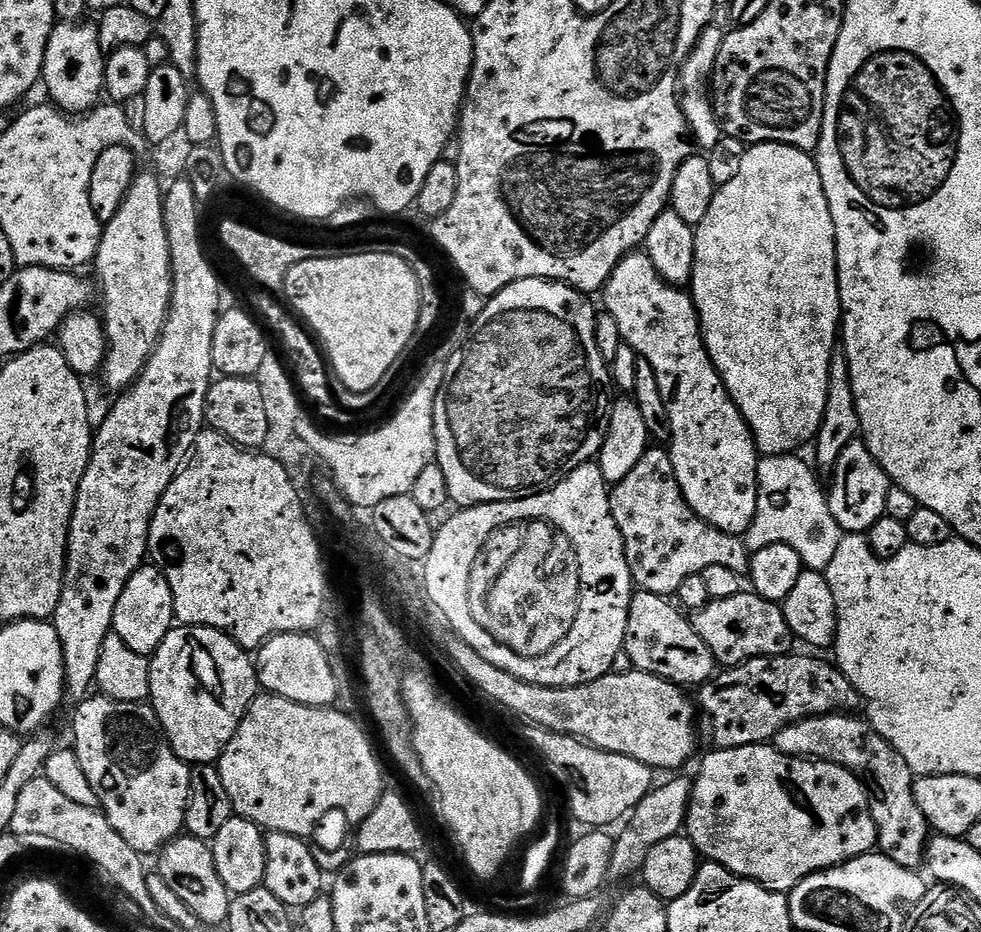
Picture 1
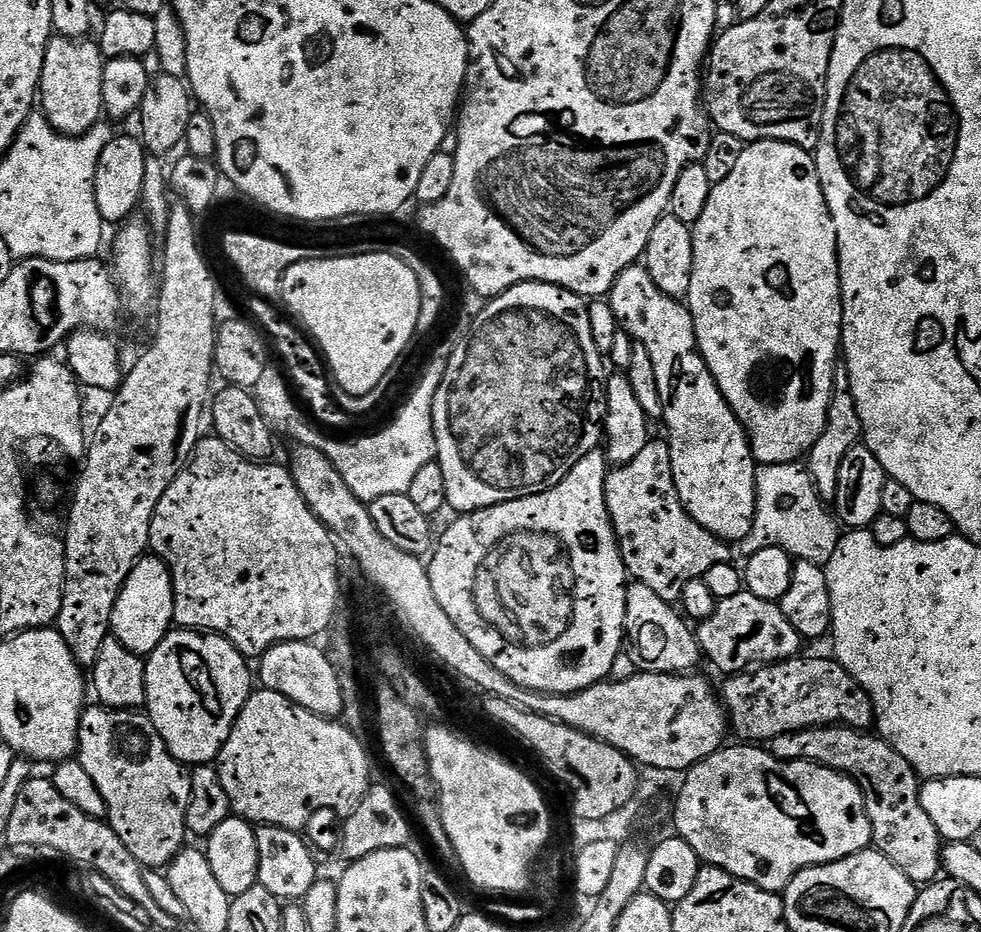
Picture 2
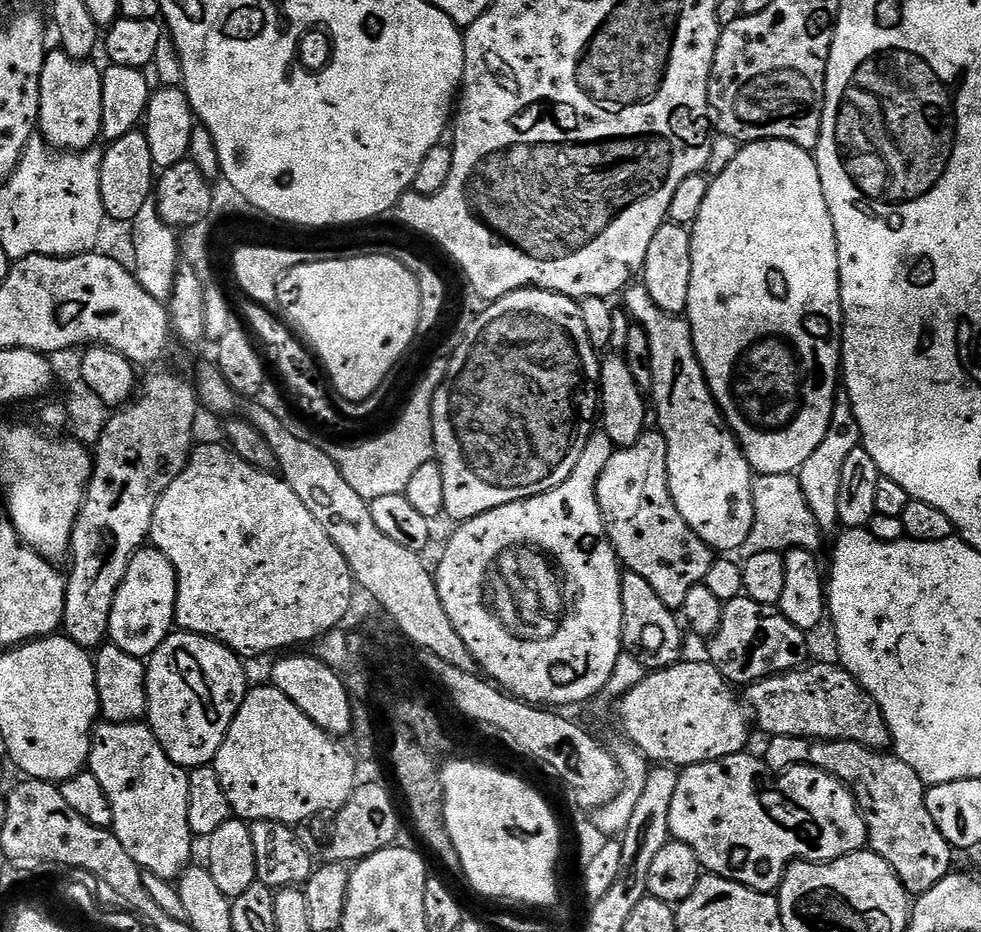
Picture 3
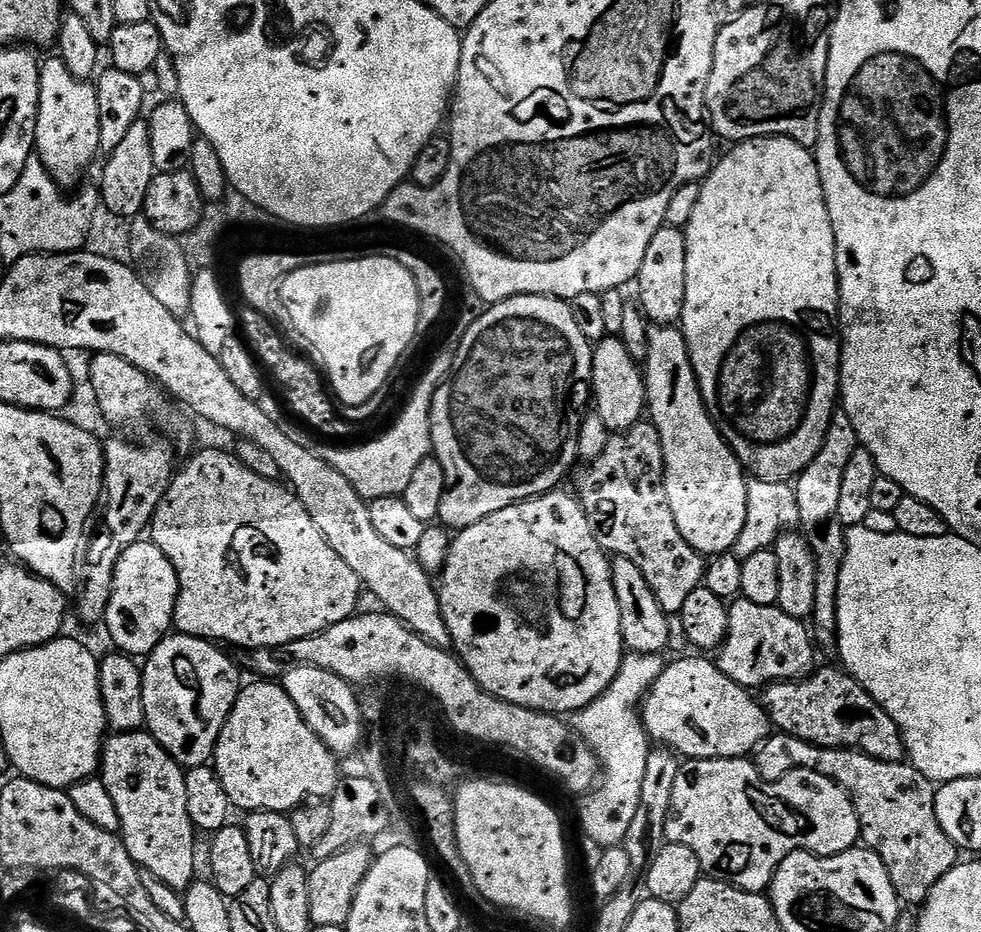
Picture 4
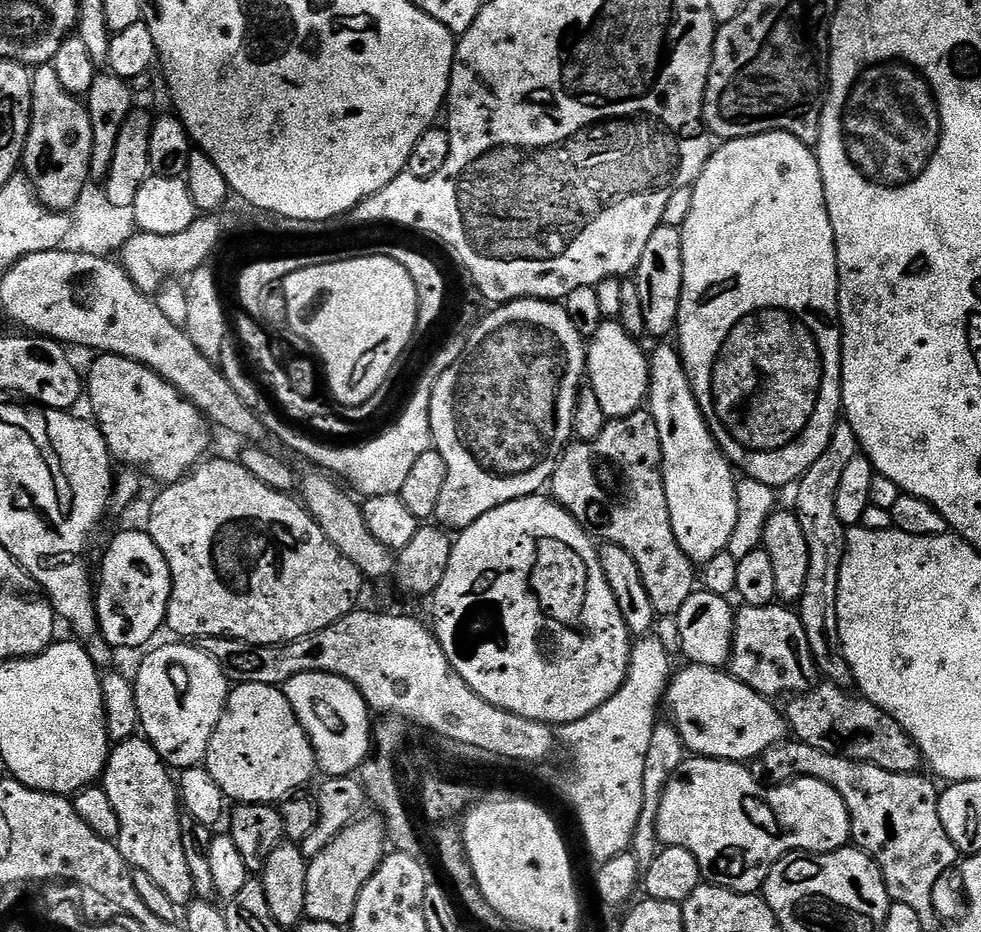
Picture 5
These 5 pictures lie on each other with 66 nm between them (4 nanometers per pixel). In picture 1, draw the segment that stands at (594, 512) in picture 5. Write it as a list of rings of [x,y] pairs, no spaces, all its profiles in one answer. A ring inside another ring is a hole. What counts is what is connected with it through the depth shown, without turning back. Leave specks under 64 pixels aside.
[[[649,447],[642,462],[611,489],[610,499],[639,591],[672,598],[686,578],[699,576],[710,566],[730,566],[730,570],[741,574],[749,571],[750,553],[743,539],[710,526],[686,502],[667,447]]]

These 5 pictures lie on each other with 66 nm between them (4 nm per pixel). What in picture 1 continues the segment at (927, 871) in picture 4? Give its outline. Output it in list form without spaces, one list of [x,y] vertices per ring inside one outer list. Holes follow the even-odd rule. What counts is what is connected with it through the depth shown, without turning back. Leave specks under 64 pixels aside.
[[[856,714],[808,716],[797,724],[778,730],[770,743],[782,754],[829,760],[860,777],[872,801],[879,851],[898,862],[898,866],[919,869],[926,860],[930,829],[914,798],[914,777],[910,766],[906,766],[906,758],[902,758],[902,754],[898,754],[898,750],[894,750],[894,746],[890,746],[890,742],[886,742],[867,719],[860,717],[859,720],[858,717]]]

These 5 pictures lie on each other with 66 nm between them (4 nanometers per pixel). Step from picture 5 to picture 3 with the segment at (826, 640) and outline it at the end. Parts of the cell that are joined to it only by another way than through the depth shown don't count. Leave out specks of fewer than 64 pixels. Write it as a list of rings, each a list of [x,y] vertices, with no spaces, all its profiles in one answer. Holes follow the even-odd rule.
[[[843,390],[837,391],[826,436],[822,438],[818,450],[814,450],[814,454],[810,454],[806,462],[802,462],[798,473],[802,494],[806,494],[806,506],[810,506],[810,514],[814,514],[821,533],[828,534],[832,531],[835,533],[840,524],[838,489],[842,487],[842,466],[846,466],[846,458],[850,458],[850,450],[861,447],[860,440],[861,431],[853,408],[850,406],[848,393]]]

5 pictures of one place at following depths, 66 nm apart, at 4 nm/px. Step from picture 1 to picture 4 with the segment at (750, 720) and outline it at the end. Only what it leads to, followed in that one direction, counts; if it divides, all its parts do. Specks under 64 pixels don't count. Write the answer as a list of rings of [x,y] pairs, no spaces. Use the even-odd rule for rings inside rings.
[[[839,667],[822,668],[805,680],[769,684],[763,689],[764,713],[771,727],[777,733],[797,736],[820,748],[849,748],[875,760],[901,763],[906,756],[904,739],[896,730],[894,718],[847,672]]]

